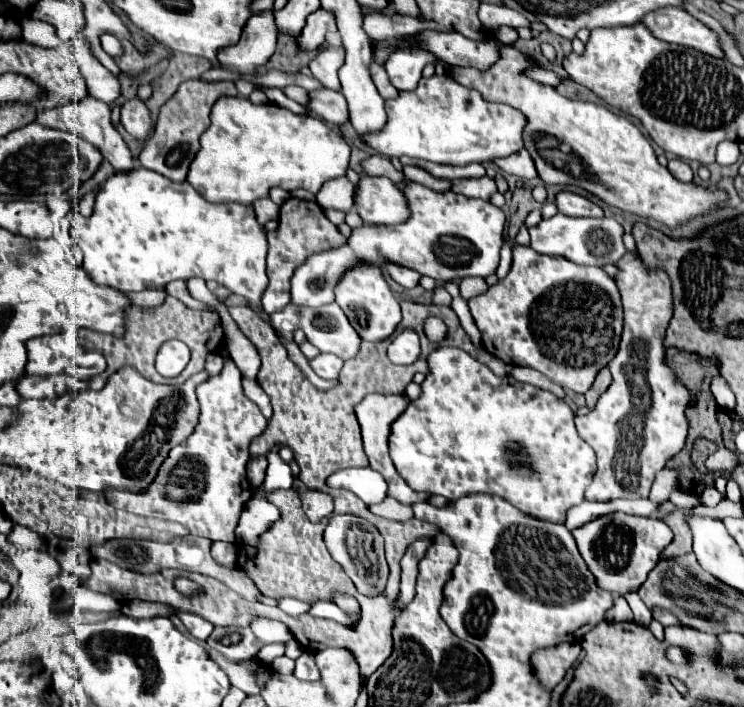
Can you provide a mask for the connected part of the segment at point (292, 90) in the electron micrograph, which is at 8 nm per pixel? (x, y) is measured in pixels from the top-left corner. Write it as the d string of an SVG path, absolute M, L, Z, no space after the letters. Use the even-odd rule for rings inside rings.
M290 85L290 87L284 89L284 93L286 93L290 99L298 101L300 105L304 105L304 107L308 107L308 103L310 103L310 95L308 95L308 91L302 89L302 87L294 87L294 85Z

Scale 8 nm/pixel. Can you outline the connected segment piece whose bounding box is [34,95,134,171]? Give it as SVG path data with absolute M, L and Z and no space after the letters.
M86 95L86 99L82 99L80 103L66 103L64 107L54 107L54 109L46 109L46 111L38 111L36 123L40 125L46 125L46 127L56 127L56 129L62 129L62 131L70 131L70 133L76 133L80 139L86 139L88 143L96 145L102 153L104 159L108 159L114 167L114 171L128 171L132 169L132 155L130 155L130 149L126 147L124 139L116 133L116 129L112 127L112 121L110 121L110 107L92 97L92 95Z

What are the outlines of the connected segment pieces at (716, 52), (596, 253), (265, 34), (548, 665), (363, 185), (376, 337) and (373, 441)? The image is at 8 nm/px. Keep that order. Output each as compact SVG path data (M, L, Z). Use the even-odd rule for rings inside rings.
M662 7L652 11L644 17L642 23L652 31L654 37L662 41L692 47L706 55L726 59L718 33L680 7Z
M562 213L552 219L540 221L536 227L530 227L530 247L544 255L560 255L578 265L596 265L604 267L608 263L618 263L626 253L624 247L624 227L610 217L590 219L590 217L566 217Z
M272 11L252 15L244 25L240 41L218 53L218 63L222 69L232 69L240 75L256 75L256 69L272 57L276 37Z
M560 643L548 649L538 649L530 657L532 673L540 681L542 687L552 689L566 671L572 667L572 663L578 659L582 647L578 643Z
M362 177L354 205L358 215L372 225L398 225L410 217L404 191L386 177Z
M356 263L354 267L348 267L348 271L334 287L334 293L336 303L342 307L348 321L364 341L382 341L390 337L400 323L400 305L394 299L388 283L384 281L382 271L372 263Z
M368 394L364 401L360 401L356 405L356 417L358 417L358 423L362 427L362 441L364 441L364 451L368 455L368 461L370 461L370 467L376 469L388 483L388 497L394 497L398 499L400 503L406 503L406 505L414 505L414 503L423 502L428 499L428 493L412 491L404 479L396 473L396 467L388 455L388 435L390 435L390 425L392 421L402 413L409 405L410 399L402 394L397 395L383 395L383 394Z

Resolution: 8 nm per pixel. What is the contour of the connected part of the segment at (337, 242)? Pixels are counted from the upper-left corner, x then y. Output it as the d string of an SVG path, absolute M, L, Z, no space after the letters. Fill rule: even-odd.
M290 197L284 201L284 205L280 207L278 229L268 231L266 237L268 237L266 273L270 279L270 283L262 295L262 307L266 313L282 311L290 303L290 277L292 277L294 269L306 261L306 257L346 245L346 237L324 215L322 207L316 201L306 201L306 199L296 199L296 197Z

